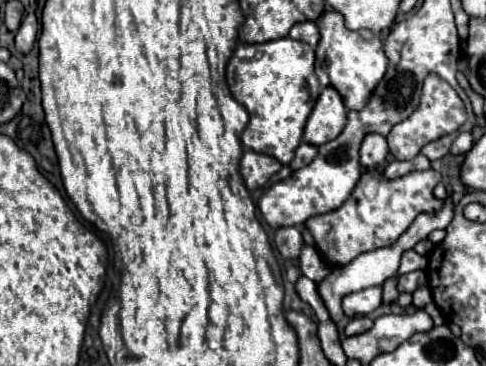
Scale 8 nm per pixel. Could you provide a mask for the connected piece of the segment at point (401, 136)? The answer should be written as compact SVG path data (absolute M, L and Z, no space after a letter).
M428 74L426 76L426 82L422 86L422 96L420 96L420 104L418 108L414 110L414 114L410 114L406 120L398 122L390 134L386 136L388 140L388 148L390 152L394 154L396 160L412 160L420 148L428 142L434 142L438 140L440 136L444 134L450 134L454 132L460 124L462 124L462 116L464 116L464 104L460 100L460 96L452 90L452 86L438 78L438 74Z

